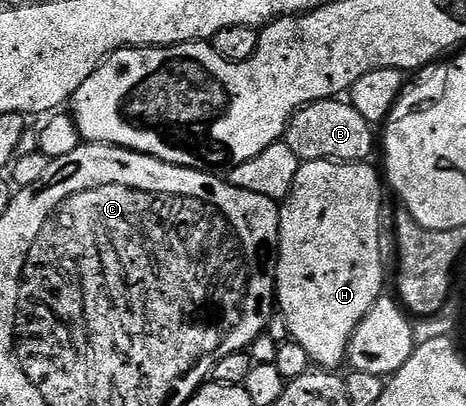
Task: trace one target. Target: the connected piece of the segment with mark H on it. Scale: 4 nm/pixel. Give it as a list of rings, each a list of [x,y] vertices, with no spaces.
[[[314,159],[301,162],[298,177],[294,177],[294,189],[290,189],[287,199],[283,200],[280,209],[280,253],[276,257],[276,302],[279,314],[286,317],[288,334],[291,342],[303,347],[311,362],[320,369],[336,369],[348,358],[348,343],[352,340],[354,329],[370,313],[372,306],[385,294],[384,291],[384,251],[380,248],[380,206],[384,203],[384,195],[380,192],[382,175],[372,168],[368,161],[358,163],[338,163],[331,159]]]

